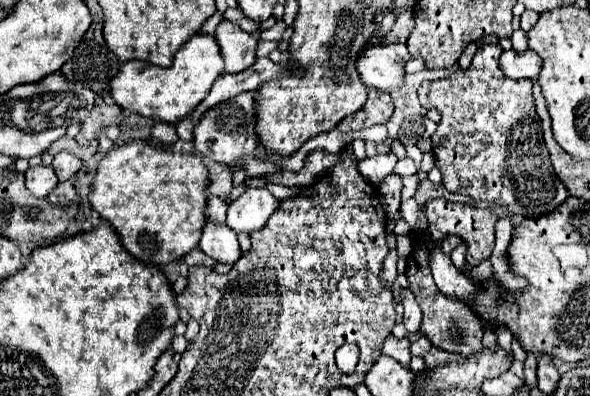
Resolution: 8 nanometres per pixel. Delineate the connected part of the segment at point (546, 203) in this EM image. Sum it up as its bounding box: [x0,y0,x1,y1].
[418,44,568,218]

